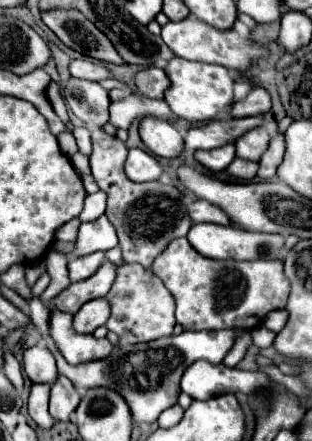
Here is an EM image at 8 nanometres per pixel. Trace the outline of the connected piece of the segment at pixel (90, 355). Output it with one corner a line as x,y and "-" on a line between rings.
56,307
50,309
50,337
54,339
58,351
70,365
82,361
104,359
110,355
112,345
108,339
96,339
92,335
80,335
72,327
72,313
62,313

